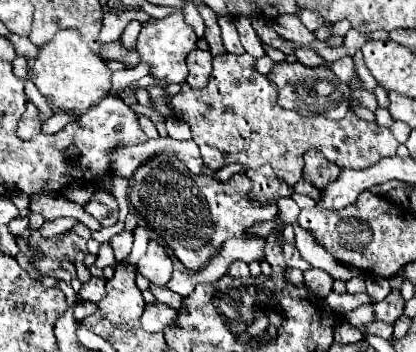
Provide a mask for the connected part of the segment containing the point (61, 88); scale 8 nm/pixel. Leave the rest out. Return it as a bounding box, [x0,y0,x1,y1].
[29,29,111,113]

